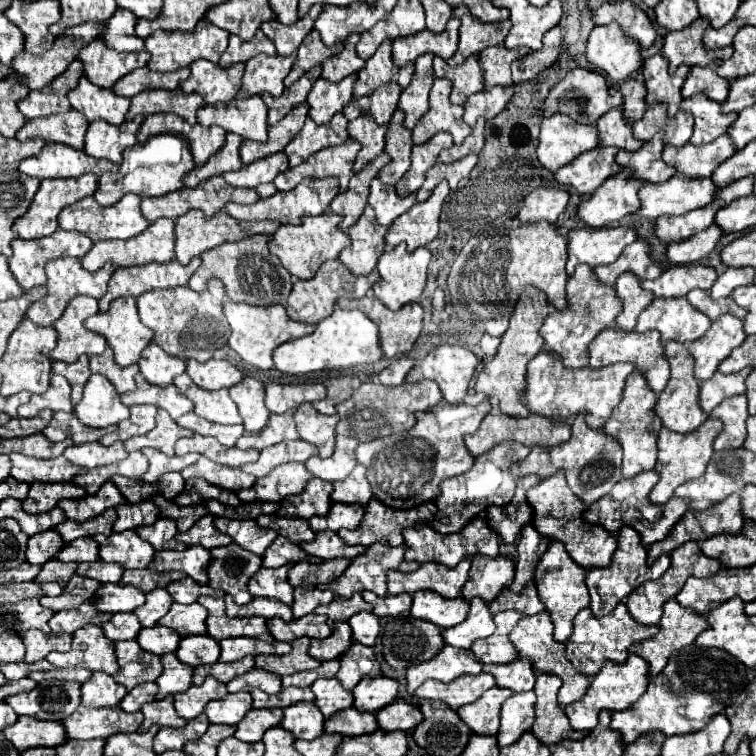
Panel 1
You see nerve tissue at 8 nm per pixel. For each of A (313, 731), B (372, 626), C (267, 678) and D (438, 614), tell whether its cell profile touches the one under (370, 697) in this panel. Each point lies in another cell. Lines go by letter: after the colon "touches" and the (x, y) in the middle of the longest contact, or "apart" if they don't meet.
A: apart
B: apart
C: apart
D: apart

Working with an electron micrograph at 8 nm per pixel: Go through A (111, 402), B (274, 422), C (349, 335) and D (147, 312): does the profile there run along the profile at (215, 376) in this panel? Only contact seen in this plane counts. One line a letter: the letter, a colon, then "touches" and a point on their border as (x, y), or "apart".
A: apart
B: apart
C: apart
D: touches (199, 360)

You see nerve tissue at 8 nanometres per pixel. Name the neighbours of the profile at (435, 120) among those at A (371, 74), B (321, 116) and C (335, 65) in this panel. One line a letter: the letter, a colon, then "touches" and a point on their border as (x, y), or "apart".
A: apart
B: apart
C: apart

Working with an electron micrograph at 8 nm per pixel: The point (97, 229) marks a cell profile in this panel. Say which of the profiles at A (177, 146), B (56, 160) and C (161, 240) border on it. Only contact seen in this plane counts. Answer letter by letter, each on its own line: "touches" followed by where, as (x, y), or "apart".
A: touches (117, 201)
B: apart
C: touches (123, 239)

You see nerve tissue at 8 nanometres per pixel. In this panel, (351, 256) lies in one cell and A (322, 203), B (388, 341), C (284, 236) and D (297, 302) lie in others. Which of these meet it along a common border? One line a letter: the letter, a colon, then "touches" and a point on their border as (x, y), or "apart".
A: apart
B: apart
C: touches (347, 247)
D: touches (351, 271)

